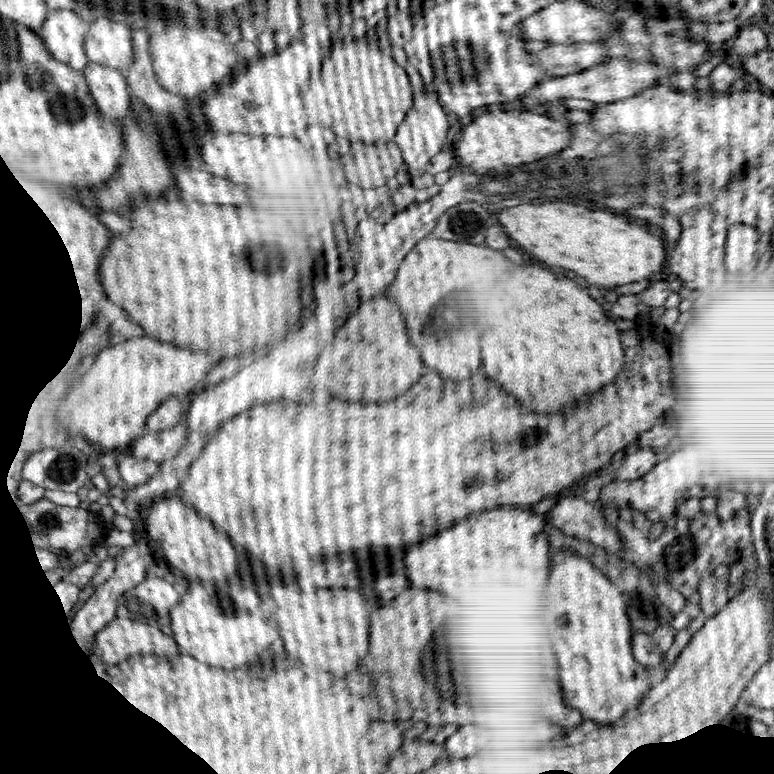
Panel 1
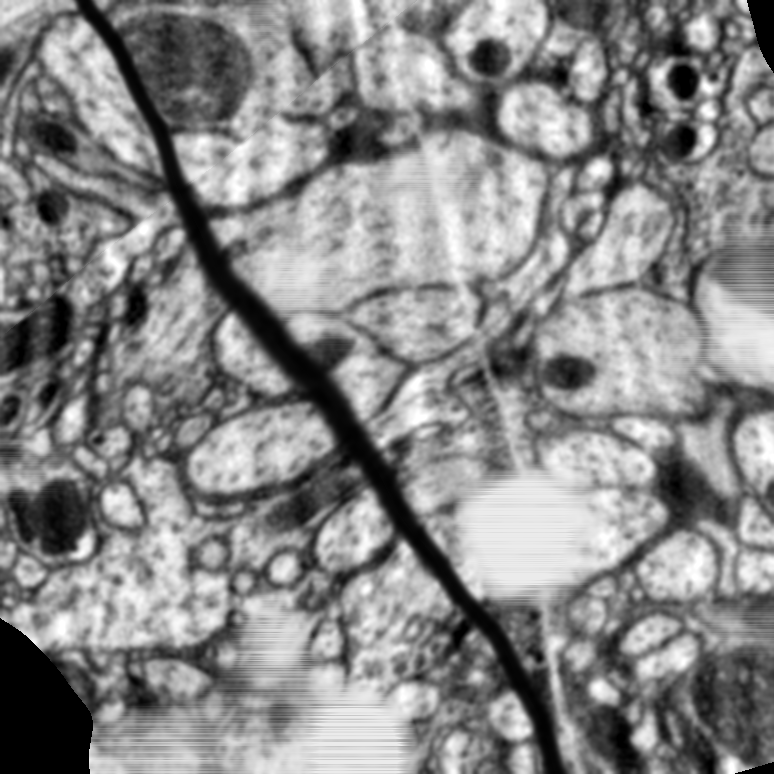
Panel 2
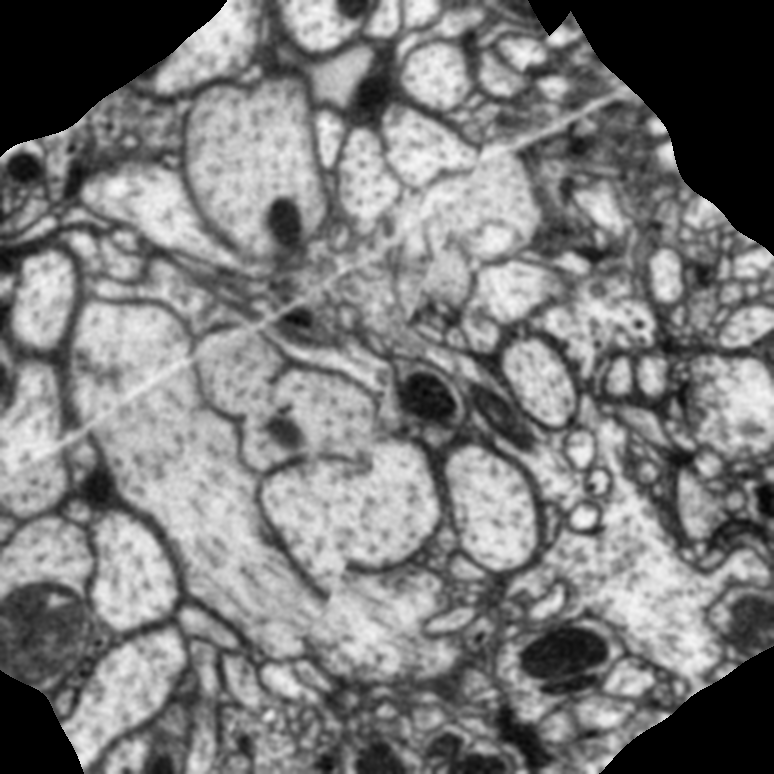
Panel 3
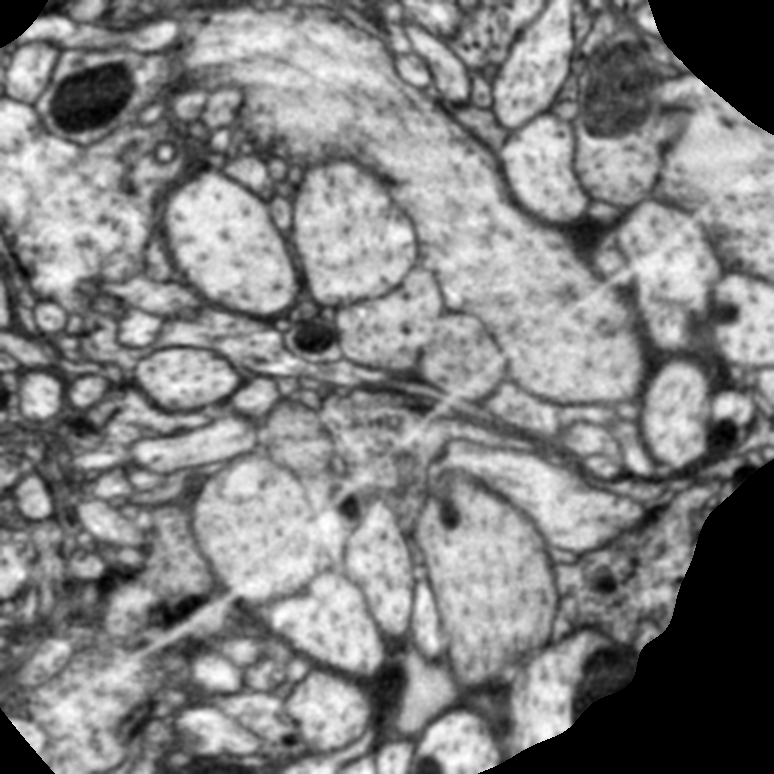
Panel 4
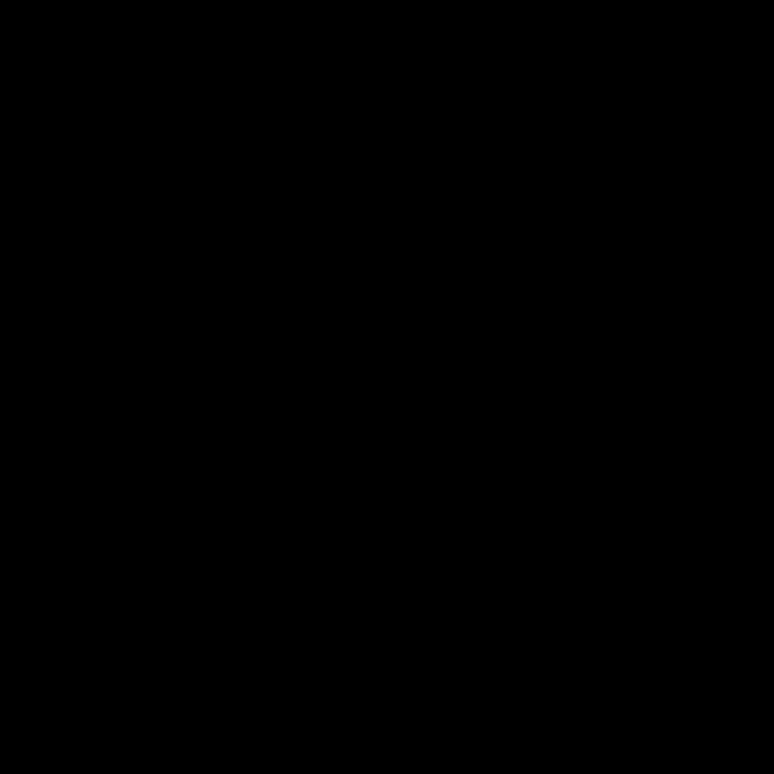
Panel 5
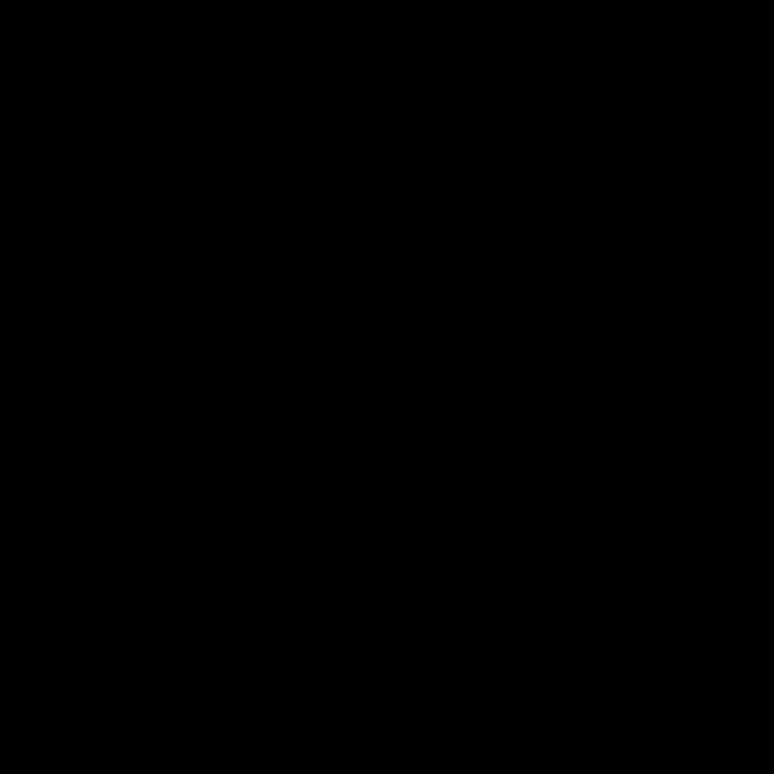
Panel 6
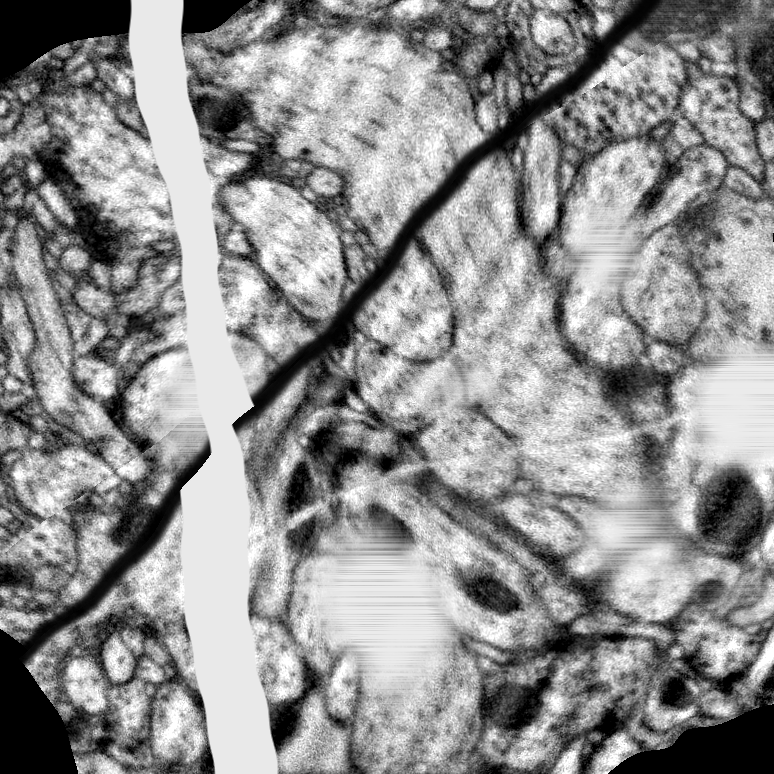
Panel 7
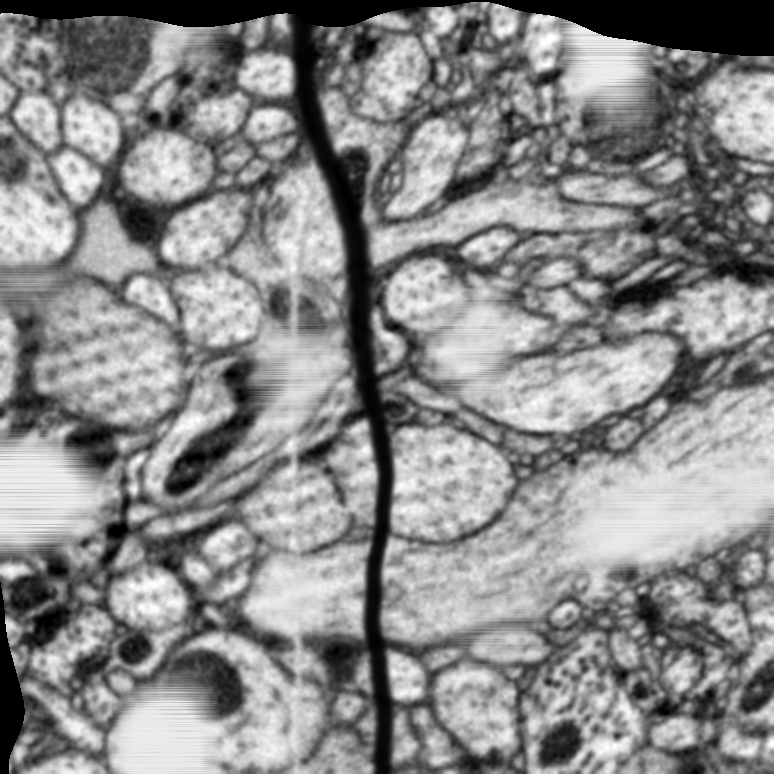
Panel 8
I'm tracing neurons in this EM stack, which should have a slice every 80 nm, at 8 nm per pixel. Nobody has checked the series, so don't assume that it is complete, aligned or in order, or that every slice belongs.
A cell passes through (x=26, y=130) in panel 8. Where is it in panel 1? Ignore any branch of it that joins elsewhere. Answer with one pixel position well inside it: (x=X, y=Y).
(x=64, y=32)

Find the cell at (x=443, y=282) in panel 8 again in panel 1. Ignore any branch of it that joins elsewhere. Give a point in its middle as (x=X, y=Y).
(x=506, y=139)

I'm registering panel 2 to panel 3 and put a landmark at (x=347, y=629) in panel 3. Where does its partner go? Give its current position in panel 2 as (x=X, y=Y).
(x=174, y=310)

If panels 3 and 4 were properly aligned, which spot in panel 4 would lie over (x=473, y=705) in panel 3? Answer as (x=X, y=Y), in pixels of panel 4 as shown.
(x=170, y=11)

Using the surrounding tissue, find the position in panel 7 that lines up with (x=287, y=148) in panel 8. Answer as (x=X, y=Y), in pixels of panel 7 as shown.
(x=128, y=632)

